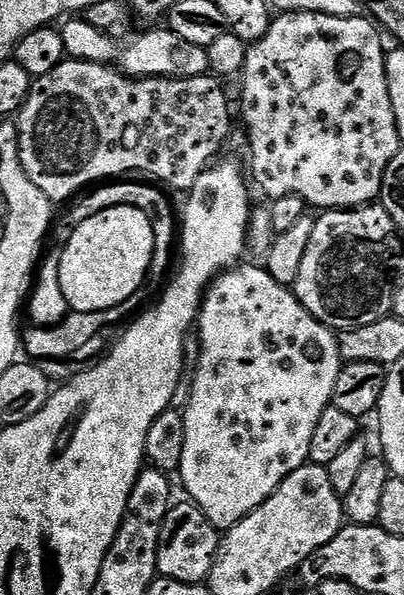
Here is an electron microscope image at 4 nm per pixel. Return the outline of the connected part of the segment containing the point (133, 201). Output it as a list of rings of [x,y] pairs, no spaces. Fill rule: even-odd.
[[[121,180],[96,187],[91,192],[94,192],[93,194],[89,196],[84,195],[79,200],[82,200],[79,204],[75,205],[61,220],[60,218],[58,219],[53,230],[53,237],[55,236],[56,244],[54,249],[48,254],[47,258],[45,259],[44,257],[42,259],[41,267],[39,268],[42,274],[45,274],[45,278],[59,278],[59,260],[62,258],[62,246],[65,246],[67,240],[71,238],[71,233],[75,232],[75,228],[77,228],[79,224],[83,224],[85,220],[98,215],[99,212],[106,211],[107,208],[119,206],[137,207],[146,214],[150,216],[153,215],[153,230],[156,236],[156,247],[153,250],[150,277],[152,279],[159,278],[166,272],[167,262],[171,256],[171,242],[173,240],[174,243],[175,240],[175,214],[173,218],[171,206],[166,196],[161,191],[151,186],[133,181],[137,180]]]

